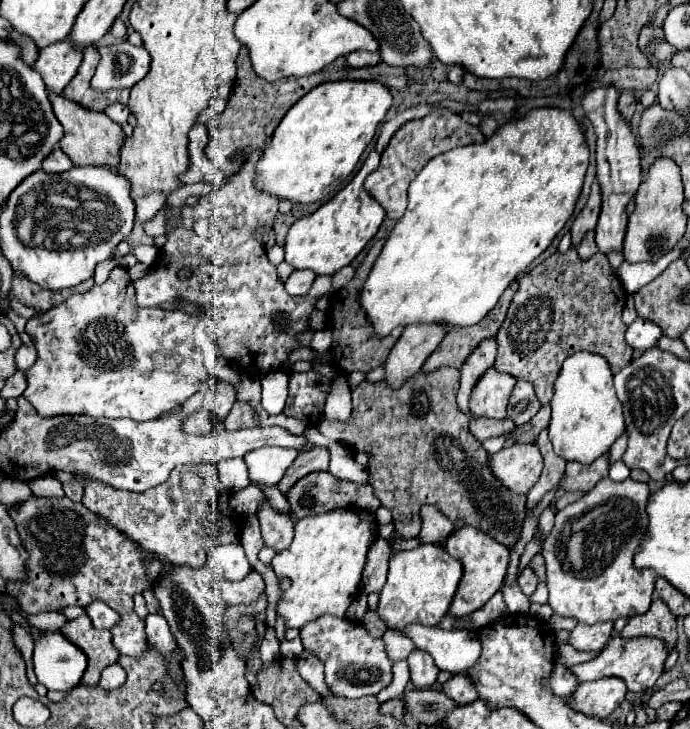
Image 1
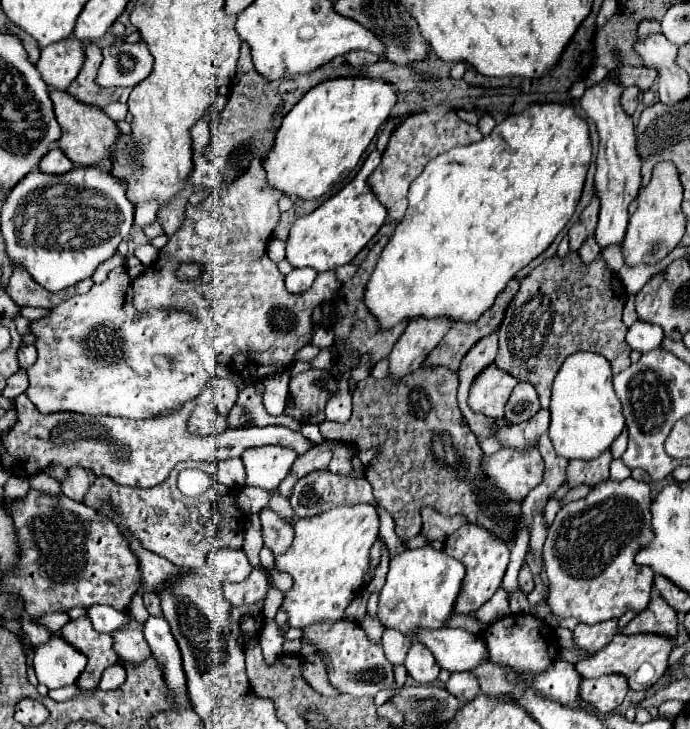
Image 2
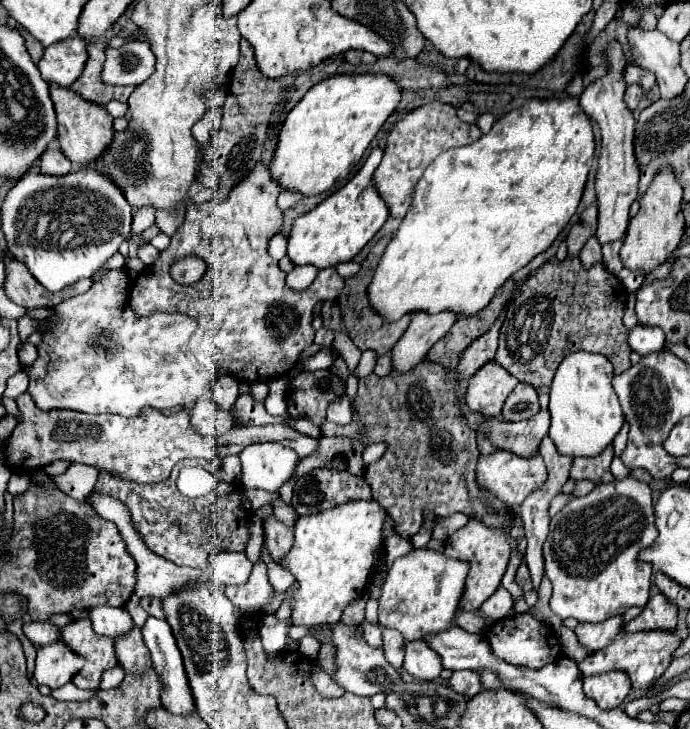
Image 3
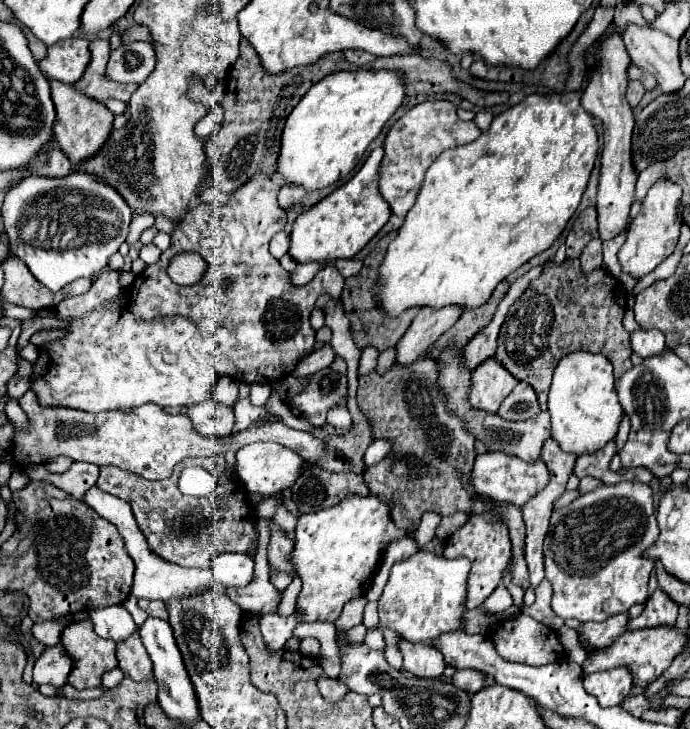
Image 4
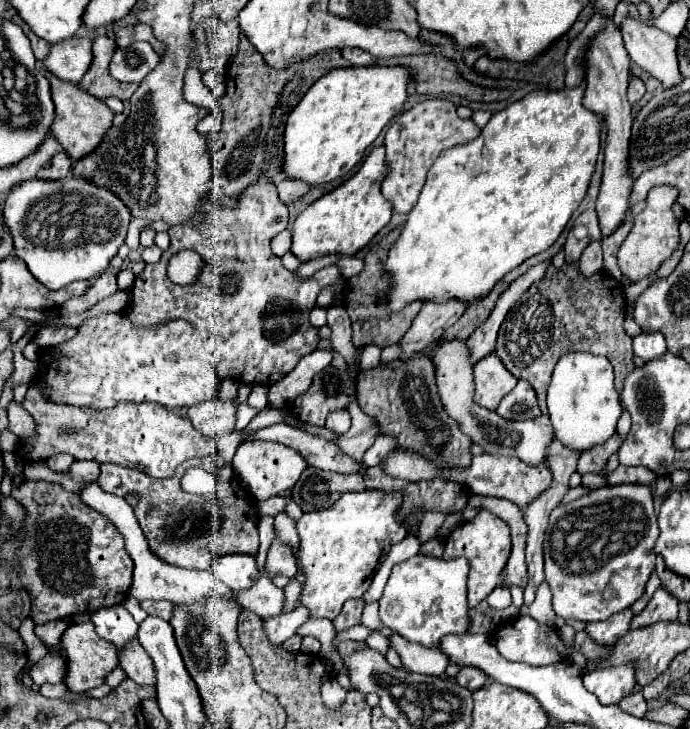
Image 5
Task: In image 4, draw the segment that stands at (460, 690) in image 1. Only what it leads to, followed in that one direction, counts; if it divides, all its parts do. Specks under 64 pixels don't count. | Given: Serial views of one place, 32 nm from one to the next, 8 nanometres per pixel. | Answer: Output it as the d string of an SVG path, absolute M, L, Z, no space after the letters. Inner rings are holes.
M458 670L452 678L452 682L458 686L458 688L464 688L466 692L478 692L484 688L484 674L478 672L478 670Z

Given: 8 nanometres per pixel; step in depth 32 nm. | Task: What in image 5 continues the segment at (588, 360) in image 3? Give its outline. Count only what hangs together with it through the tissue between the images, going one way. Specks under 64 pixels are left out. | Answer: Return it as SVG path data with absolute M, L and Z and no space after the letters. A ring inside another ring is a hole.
M564 354L552 372L546 400L556 438L572 450L588 450L592 444L602 444L616 432L622 410L618 392L614 390L614 370L608 360L592 354Z

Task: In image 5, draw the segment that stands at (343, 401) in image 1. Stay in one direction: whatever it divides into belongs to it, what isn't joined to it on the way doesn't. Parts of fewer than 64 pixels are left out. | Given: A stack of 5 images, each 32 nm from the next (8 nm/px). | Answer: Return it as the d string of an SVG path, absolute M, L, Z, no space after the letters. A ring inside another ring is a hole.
M344 410L344 412L334 412L326 418L326 428L332 430L334 434L346 434L348 428L350 428L350 414Z

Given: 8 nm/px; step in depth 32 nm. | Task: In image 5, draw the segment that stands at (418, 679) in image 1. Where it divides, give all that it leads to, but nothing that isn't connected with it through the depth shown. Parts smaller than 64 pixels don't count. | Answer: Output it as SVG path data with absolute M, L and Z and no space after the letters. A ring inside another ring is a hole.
M396 632L390 634L390 646L398 652L402 664L410 672L420 672L426 676L442 676L446 666L450 664L448 656L440 652L440 648L424 648L420 644L412 644Z

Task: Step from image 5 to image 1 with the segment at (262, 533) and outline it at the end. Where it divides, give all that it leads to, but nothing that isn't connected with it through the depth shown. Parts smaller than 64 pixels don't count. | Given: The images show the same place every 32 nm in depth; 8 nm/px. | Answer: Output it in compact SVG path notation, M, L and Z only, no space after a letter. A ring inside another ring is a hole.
M252 570L240 582L226 582L226 580L218 582L218 588L220 588L224 602L228 602L228 604L250 604L264 594L266 584L264 584L262 574Z

